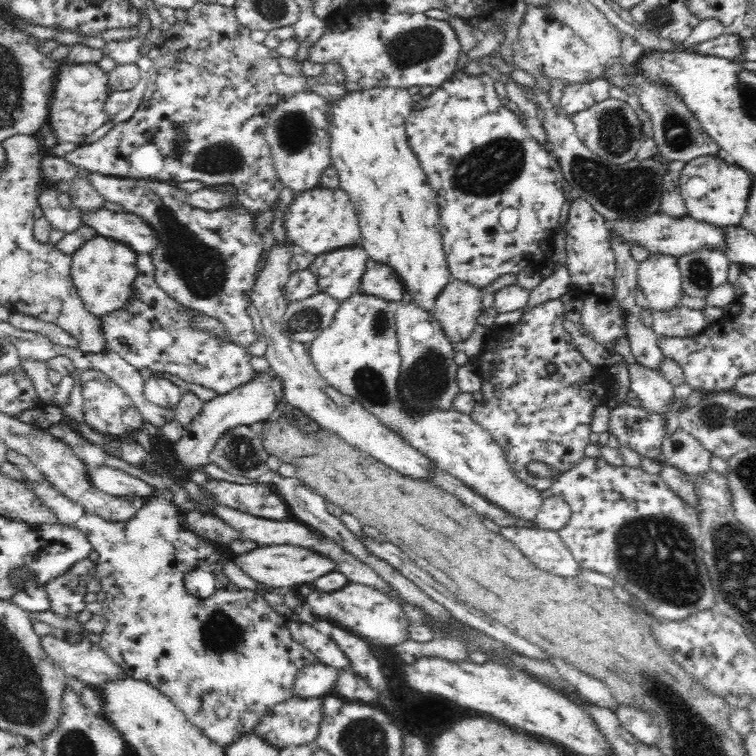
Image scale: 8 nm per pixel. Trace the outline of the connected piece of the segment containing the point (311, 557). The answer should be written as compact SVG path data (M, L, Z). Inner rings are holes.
M290 544L259 546L258 549L244 555L231 553L230 557L232 557L236 566L240 567L244 574L254 581L283 591L286 589L295 590L302 584L312 585L320 576L336 571L336 563L326 555Z

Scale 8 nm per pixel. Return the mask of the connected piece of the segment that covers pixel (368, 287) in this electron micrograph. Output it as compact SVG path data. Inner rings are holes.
M372 259L366 261L359 290L365 295L376 296L394 303L407 298L403 284L399 282L395 272L389 266Z

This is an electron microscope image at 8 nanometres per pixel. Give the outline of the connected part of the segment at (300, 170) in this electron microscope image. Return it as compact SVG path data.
M314 91L281 97L265 126L265 139L273 158L274 168L283 186L294 193L319 186L320 174L331 166L327 100Z

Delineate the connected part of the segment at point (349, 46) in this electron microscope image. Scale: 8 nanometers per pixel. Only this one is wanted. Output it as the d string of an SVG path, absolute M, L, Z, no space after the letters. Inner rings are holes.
M375 6L364 14L356 14L352 8L344 14L342 28L332 30L332 20L321 39L310 47L308 61L326 65L338 63L348 79L348 88L410 88L420 86L424 92L446 82L464 63L464 53L450 23L444 20L430 19L424 13L400 14Z

